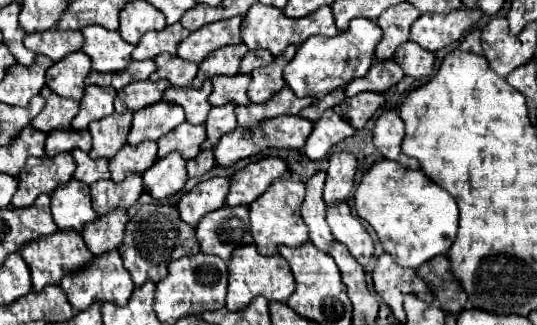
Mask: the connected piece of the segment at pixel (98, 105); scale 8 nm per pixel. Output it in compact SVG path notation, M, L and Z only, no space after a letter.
M86 86L86 94L80 100L80 112L72 120L72 128L84 130L90 122L106 118L114 112L114 98L116 90L102 88L102 86Z

